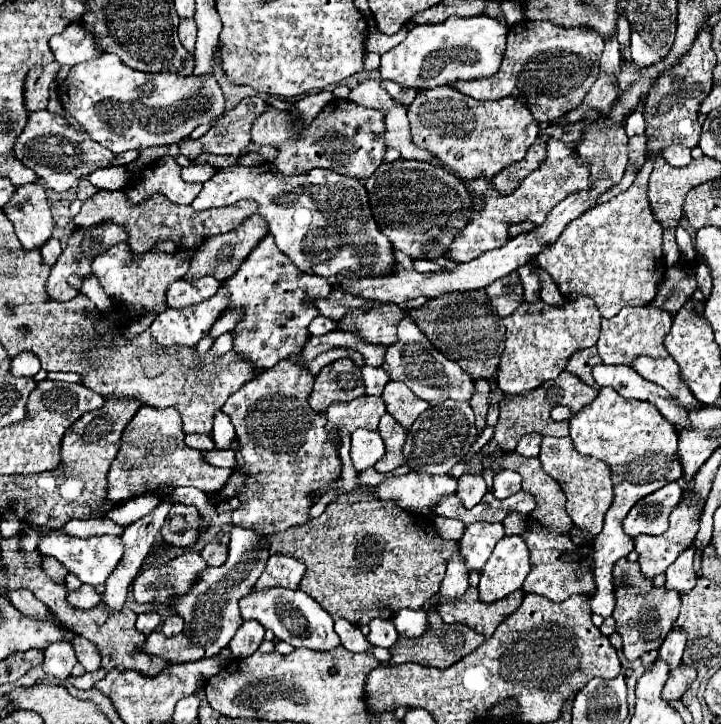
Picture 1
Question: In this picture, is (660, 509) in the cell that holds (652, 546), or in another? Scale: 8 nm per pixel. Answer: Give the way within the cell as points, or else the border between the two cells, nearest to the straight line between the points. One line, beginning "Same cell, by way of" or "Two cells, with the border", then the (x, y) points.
Two cells, with the border (634, 538), (642, 534), (662, 535), (667, 531), (671, 513), (678, 508), (679, 503), (682, 503), (684, 495), (683, 483)

